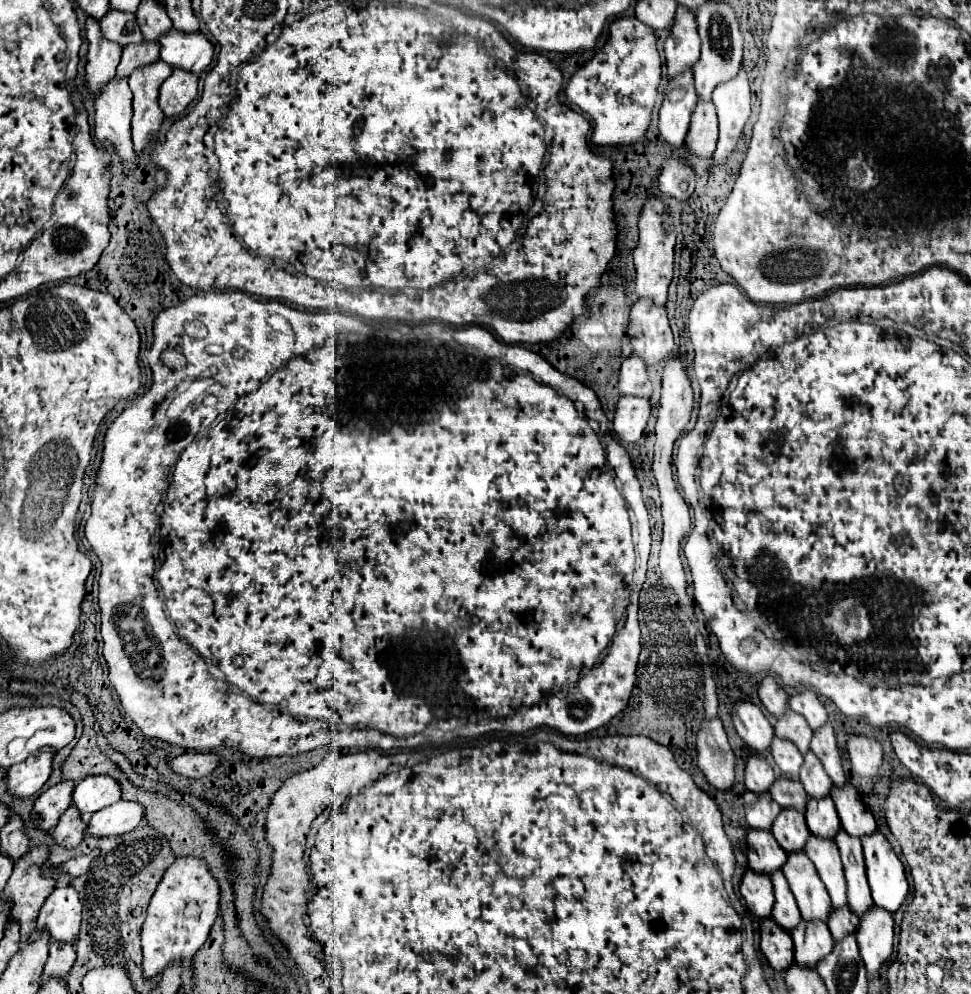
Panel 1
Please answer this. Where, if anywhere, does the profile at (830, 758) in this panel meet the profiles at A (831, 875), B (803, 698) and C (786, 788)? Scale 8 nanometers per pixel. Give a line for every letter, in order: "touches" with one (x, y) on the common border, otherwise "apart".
A: apart
B: touches (821, 727)
C: apart

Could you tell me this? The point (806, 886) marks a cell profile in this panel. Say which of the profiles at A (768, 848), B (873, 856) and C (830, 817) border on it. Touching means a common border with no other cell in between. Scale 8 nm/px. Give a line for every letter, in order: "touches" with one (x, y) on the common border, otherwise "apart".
A: touches (785, 864)
B: apart
C: apart

